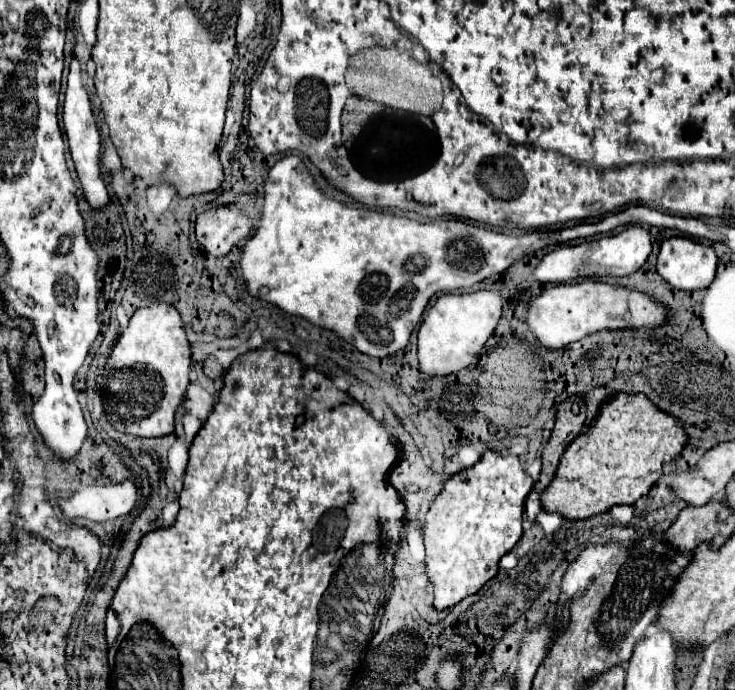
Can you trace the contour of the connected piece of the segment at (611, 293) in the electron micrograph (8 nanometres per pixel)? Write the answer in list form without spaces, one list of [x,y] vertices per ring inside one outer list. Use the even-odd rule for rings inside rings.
[[[586,279],[576,285],[548,287],[538,295],[528,311],[526,325],[536,335],[538,343],[556,351],[600,329],[638,329],[656,327],[666,321],[666,307],[656,303],[646,293]]]

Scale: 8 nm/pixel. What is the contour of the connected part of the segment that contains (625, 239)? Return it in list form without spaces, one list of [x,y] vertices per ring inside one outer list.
[[[634,225],[616,235],[602,237],[598,241],[580,243],[576,247],[574,245],[560,247],[560,249],[544,255],[542,261],[534,267],[532,275],[538,283],[566,283],[566,281],[580,279],[580,277],[586,279],[586,277],[602,277],[602,275],[624,277],[624,275],[632,275],[634,271],[638,271],[646,263],[650,251],[652,251],[652,245],[650,245],[648,231]]]

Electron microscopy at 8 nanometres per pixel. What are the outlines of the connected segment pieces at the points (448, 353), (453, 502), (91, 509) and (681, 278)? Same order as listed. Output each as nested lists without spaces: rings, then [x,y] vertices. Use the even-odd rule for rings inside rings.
[[[482,289],[464,295],[442,295],[424,317],[418,331],[418,359],[428,375],[450,375],[470,365],[484,349],[502,317],[504,297],[498,291]]]
[[[486,451],[474,467],[464,469],[446,481],[446,487],[430,505],[430,511],[426,515],[426,529],[424,529],[426,571],[430,575],[430,581],[434,583],[436,609],[452,607],[464,597],[474,595],[486,581],[490,581],[496,575],[500,557],[512,551],[512,547],[522,537],[524,499],[532,491],[532,485],[534,479],[524,471],[520,459],[516,455],[502,457],[498,451]]]
[[[124,479],[112,487],[88,487],[76,491],[70,499],[58,499],[66,521],[86,517],[90,521],[110,521],[128,515],[138,505],[138,483]]]
[[[672,237],[662,243],[656,269],[674,289],[696,291],[712,283],[716,265],[718,257],[710,245],[686,237]]]

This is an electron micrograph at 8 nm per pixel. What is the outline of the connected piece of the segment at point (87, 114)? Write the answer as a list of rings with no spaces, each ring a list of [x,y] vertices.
[[[74,57],[70,63],[70,75],[68,75],[68,89],[66,89],[66,101],[64,101],[64,129],[68,135],[68,145],[70,145],[70,155],[74,159],[76,165],[76,173],[78,179],[82,183],[84,195],[88,199],[88,203],[92,207],[104,207],[108,203],[108,191],[106,191],[106,183],[102,179],[102,171],[100,171],[100,133],[90,109],[90,99],[88,93],[82,85],[82,73],[80,73],[80,63]]]

